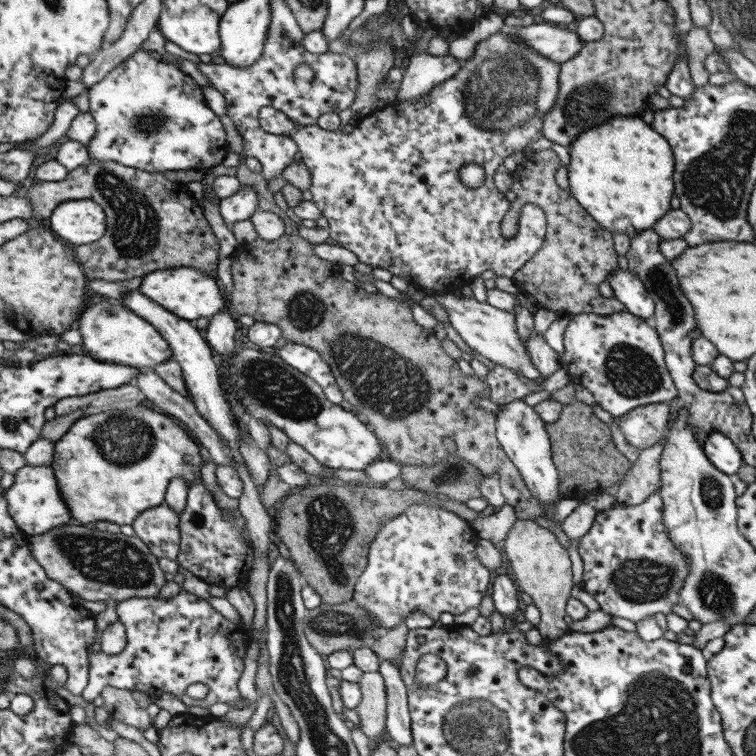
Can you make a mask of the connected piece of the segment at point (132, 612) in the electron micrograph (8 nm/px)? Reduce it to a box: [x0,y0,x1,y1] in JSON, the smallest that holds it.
[81,590,245,708]

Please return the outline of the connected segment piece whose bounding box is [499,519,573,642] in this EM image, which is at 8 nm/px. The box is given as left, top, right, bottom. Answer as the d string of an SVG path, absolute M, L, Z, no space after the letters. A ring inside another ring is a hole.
M516 519L500 543L499 550L505 554L505 559L509 562L516 586L523 592L524 597L532 600L533 606L541 614L540 622L535 627L539 635L549 642L566 634L567 626L563 622L566 615L564 608L573 585L571 582L573 576L568 554L561 544L558 544L556 537L531 520Z

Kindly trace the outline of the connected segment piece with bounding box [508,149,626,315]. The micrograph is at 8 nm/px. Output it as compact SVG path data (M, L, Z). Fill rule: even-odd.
M551 150L525 153L521 166L512 174L514 181L508 196L515 197L515 206L532 202L544 212L546 231L542 246L514 275L512 280L521 293L531 295L537 308L553 310L556 314L572 315L593 313L596 315L615 314L626 308L614 297L603 297L597 291L599 283L617 267L617 254L612 236L600 227L576 200L559 189L555 183L555 171L559 159ZM599 230L599 234L593 234Z

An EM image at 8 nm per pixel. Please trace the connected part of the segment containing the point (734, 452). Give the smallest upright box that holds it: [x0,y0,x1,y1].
[701,433,742,475]

